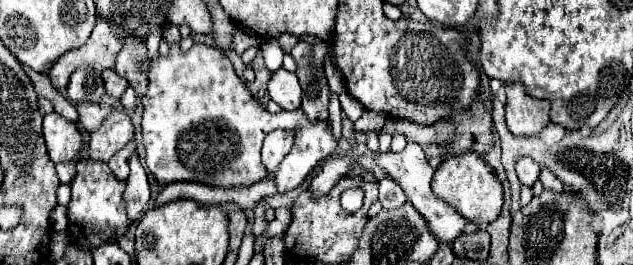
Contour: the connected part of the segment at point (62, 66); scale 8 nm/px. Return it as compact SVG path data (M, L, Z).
M98 18L88 42L82 48L76 48L60 56L58 64L50 68L48 76L52 86L62 92L70 80L70 74L80 66L92 66L98 72L106 68L114 68L114 60L120 48L122 48L120 40L114 36L110 26Z

